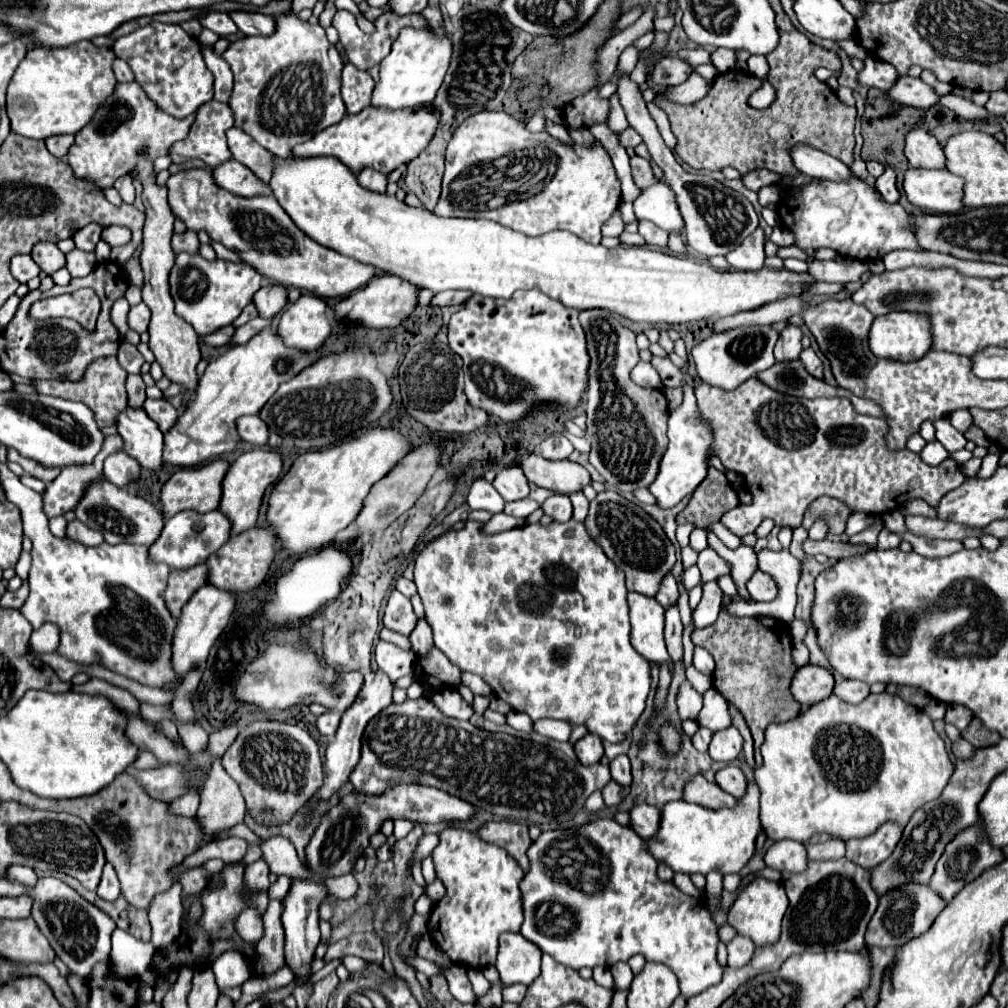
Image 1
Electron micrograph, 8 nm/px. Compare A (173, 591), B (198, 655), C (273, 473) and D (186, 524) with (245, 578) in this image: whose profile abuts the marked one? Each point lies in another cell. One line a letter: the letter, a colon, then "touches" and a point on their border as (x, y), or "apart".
A: touches (207, 572)
B: touches (222, 588)
C: touches (243, 531)
D: touches (218, 548)

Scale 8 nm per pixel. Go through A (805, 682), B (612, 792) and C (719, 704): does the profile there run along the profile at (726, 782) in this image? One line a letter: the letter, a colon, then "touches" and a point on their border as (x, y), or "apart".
A: apart
B: apart
C: apart

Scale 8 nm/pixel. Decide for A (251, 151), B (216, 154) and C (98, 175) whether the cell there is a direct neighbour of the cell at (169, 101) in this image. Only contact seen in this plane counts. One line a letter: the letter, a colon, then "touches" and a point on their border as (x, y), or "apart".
A: apart
B: touches (202, 104)
C: touches (157, 107)

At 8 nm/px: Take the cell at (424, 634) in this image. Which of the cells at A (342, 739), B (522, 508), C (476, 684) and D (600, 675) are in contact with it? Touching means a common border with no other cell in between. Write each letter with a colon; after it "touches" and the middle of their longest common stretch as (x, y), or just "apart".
A: apart
B: apart
C: apart
D: touches (431, 630)

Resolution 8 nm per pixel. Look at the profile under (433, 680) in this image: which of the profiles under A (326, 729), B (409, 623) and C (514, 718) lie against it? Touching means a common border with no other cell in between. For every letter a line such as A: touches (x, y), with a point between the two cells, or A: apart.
A: apart
B: apart
C: apart

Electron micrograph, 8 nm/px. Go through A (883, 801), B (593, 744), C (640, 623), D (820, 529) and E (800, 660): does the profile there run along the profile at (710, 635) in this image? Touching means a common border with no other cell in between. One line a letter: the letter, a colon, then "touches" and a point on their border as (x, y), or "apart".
A: touches (763, 737)
B: apart
C: apart
D: apart
E: touches (791, 657)

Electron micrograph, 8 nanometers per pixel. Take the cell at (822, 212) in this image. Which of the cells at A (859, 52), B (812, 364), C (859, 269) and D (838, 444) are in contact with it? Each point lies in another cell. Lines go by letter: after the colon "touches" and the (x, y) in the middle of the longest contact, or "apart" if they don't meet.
A: apart
B: apart
C: touches (852, 259)
D: apart

